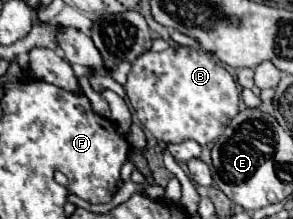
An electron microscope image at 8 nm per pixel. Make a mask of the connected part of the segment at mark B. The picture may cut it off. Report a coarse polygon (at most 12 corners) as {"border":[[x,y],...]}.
{"border":[[147,51],[127,99],[155,139],[213,143],[239,113],[205,51]]}

